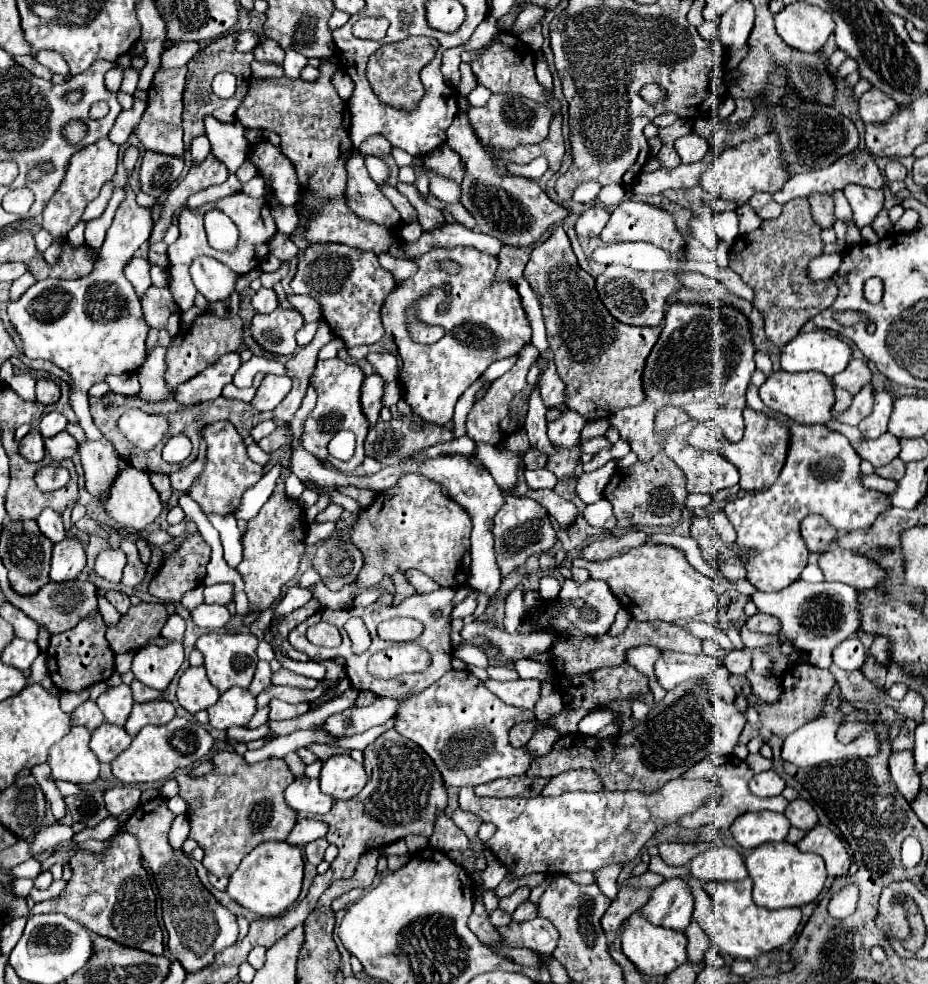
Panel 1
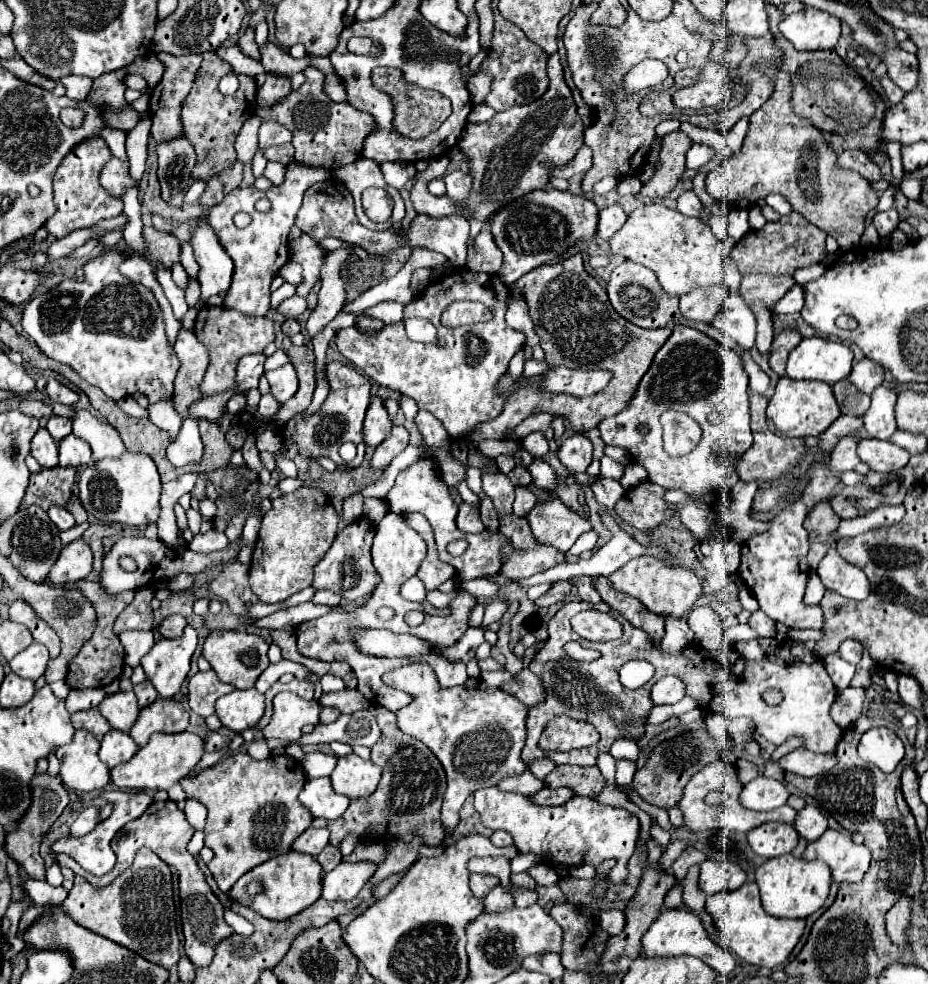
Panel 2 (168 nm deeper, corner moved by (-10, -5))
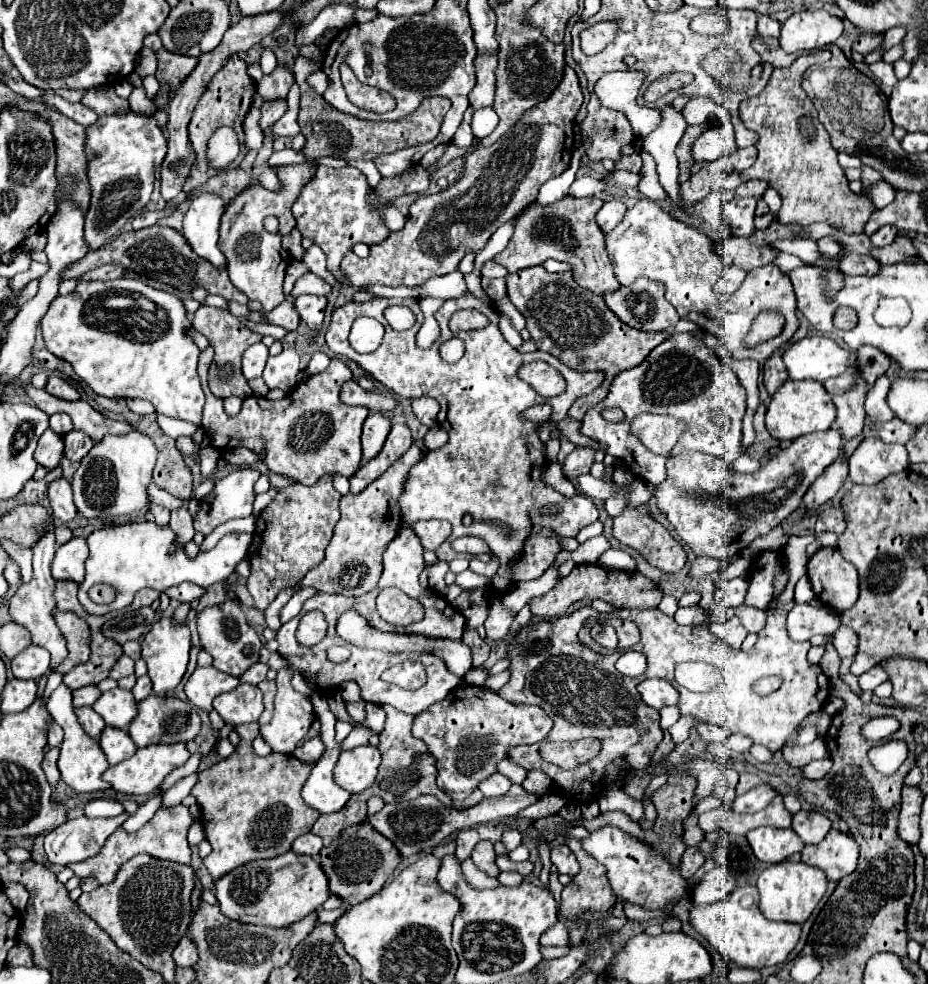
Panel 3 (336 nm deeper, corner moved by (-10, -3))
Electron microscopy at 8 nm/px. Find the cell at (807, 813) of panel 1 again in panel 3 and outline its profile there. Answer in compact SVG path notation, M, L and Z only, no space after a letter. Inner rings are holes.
M799 811L793 815L793 831L803 843L819 843L831 829L831 819L819 811Z

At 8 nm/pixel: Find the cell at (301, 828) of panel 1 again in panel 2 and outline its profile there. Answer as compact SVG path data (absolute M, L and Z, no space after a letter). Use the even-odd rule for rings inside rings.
M309 827L299 839L295 839L293 849L299 853L307 853L307 855L317 857L327 843L329 843L329 831L327 829Z

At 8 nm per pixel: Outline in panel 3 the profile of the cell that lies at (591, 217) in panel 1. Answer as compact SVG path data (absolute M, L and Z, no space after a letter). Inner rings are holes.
M611 199L611 201L603 203L603 207L599 209L597 225L601 227L603 233L609 233L611 229L615 229L623 221L625 213L627 213L627 205L619 199Z

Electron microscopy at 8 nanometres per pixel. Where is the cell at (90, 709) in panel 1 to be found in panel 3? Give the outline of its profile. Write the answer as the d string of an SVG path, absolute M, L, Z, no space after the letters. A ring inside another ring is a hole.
M77 707L77 709L75 709L75 715L77 715L81 727L85 729L85 733L87 733L89 737L93 737L93 739L99 739L99 735L101 735L103 729L105 729L103 717L101 717L99 713L95 713L93 707Z

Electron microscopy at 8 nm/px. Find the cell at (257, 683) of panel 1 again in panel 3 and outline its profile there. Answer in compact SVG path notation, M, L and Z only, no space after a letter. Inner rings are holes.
M255 663L255 667L249 667L241 679L241 683L251 683L251 685L259 685L263 679L267 679L267 671L269 671L269 665L265 663Z

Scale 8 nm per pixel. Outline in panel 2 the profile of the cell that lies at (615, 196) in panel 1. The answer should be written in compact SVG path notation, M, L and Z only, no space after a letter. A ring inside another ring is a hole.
M625 177L625 179L617 185L617 192L621 196L625 195L636 195L640 192L642 183L637 179L637 177Z

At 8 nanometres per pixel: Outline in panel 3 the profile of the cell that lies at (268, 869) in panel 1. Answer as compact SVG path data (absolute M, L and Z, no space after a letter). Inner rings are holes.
M287 851L273 859L251 861L237 867L231 875L215 881L215 895L221 911L231 919L251 925L287 927L315 911L329 897L329 879L317 859Z

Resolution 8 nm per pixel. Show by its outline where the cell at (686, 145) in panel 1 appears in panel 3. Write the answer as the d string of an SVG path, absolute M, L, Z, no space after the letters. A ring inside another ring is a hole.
M693 99L683 107L683 117L687 125L707 127L691 147L695 161L715 161L737 149L729 113L721 105L709 99Z

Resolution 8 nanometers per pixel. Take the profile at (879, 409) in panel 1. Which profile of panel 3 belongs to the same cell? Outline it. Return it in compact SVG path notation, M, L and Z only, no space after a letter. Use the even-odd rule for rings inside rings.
M883 375L883 377L877 379L875 387L871 391L867 391L865 411L867 411L867 417L873 423L885 423L885 421L891 421L891 417L895 417L893 411L889 409L889 405L887 405L889 387L891 387L891 381Z

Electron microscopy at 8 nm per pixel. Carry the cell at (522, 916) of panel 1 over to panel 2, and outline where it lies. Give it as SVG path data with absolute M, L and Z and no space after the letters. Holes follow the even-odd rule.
M509 883L509 891L513 893L515 907L531 907L537 901L537 891L527 891L527 889L517 889L513 883Z

